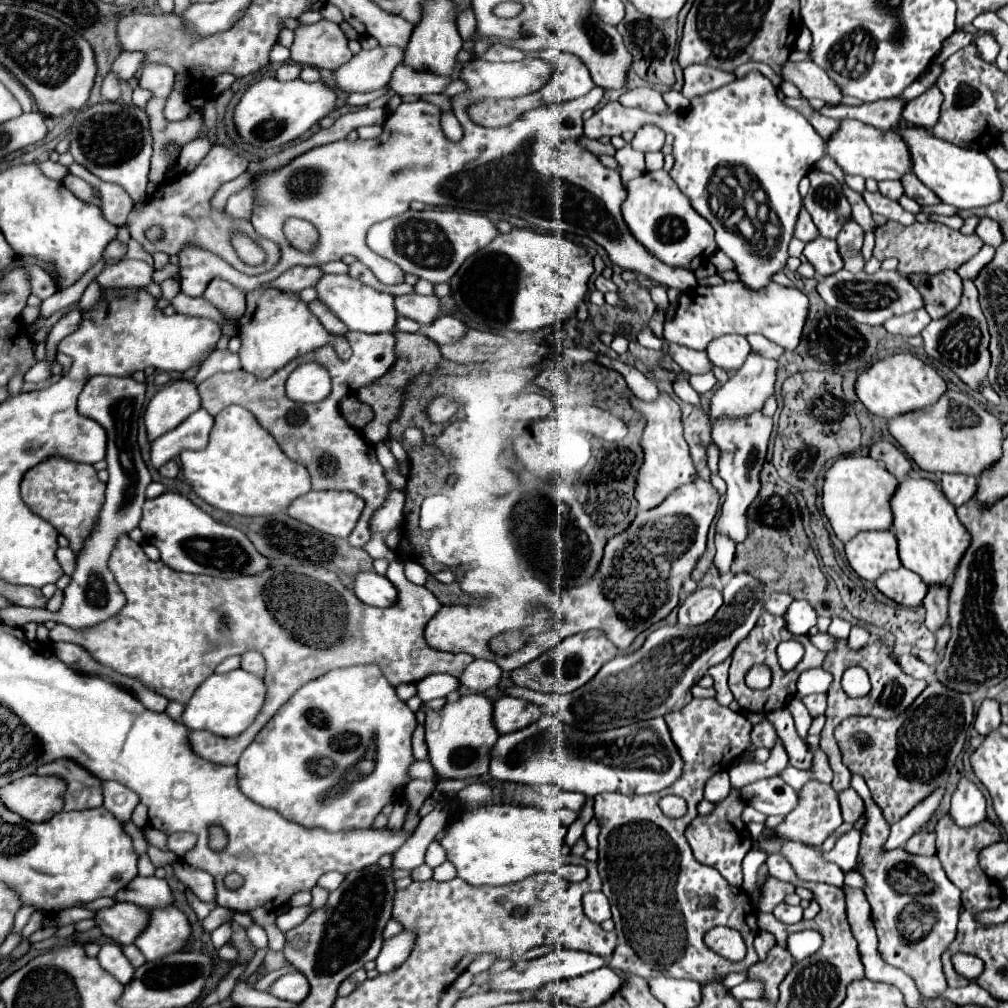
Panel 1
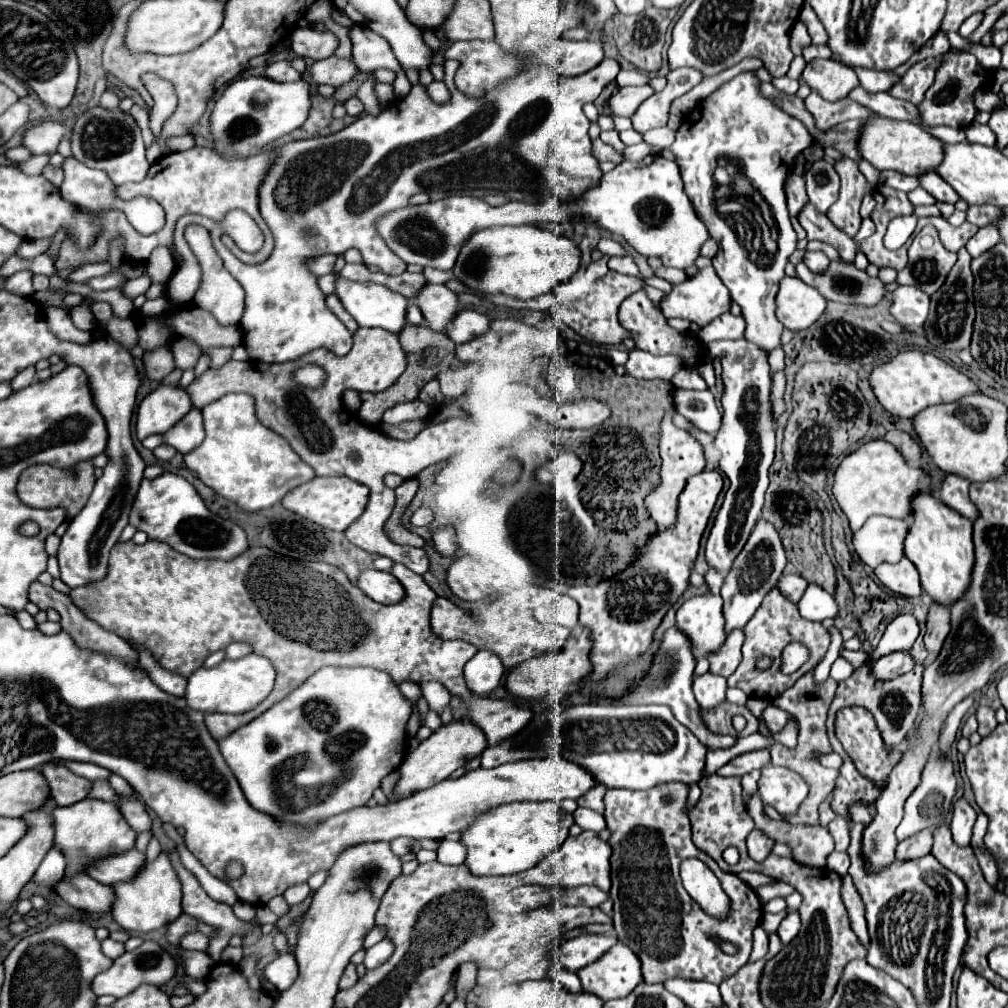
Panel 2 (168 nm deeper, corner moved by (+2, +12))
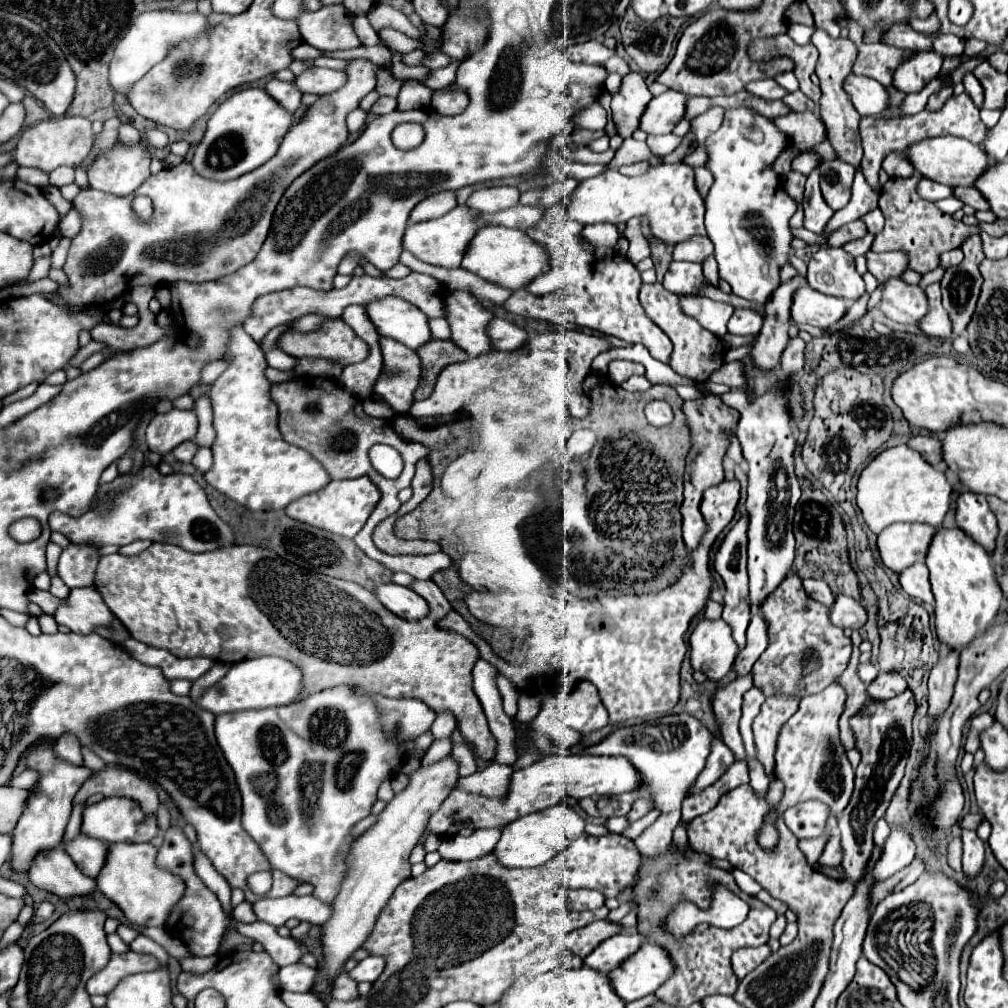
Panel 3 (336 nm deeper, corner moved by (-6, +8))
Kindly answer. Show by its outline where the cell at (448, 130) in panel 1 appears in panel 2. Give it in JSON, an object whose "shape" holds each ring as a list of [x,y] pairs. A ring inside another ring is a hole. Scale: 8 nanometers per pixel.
{"shape":[[[432,82],[426,90],[428,90],[430,98],[438,103],[446,102],[450,98],[449,90],[444,82]]]}

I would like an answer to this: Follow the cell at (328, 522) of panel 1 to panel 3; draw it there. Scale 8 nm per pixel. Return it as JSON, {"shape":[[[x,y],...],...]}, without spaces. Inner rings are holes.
{"shape":[[[366,476],[354,478],[354,480],[332,480],[326,488],[306,494],[294,500],[292,504],[288,504],[286,514],[294,520],[322,528],[326,532],[334,532],[344,538],[354,538],[360,532],[360,528],[366,524],[366,520],[370,518],[378,500],[380,500],[380,492]]]}

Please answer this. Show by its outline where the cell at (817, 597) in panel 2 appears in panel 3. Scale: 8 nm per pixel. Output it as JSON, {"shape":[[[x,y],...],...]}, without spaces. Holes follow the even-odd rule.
{"shape":[[[836,596],[836,602],[830,610],[830,618],[840,628],[860,630],[866,624],[868,614],[866,614],[866,608],[858,600],[854,600],[850,596]]]}

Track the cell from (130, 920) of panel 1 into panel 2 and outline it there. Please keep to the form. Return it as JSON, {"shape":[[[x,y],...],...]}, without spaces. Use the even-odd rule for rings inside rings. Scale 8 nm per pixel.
{"shape":[[[88,874],[62,878],[52,888],[64,902],[72,904],[78,910],[110,914],[114,908],[114,888],[98,884]]]}

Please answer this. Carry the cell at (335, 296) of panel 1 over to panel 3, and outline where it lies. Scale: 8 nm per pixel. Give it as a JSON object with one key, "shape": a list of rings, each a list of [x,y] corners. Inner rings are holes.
{"shape":[[[376,300],[374,304],[366,304],[366,310],[380,336],[402,342],[412,350],[418,350],[432,338],[428,316],[412,304],[406,304],[404,300]]]}

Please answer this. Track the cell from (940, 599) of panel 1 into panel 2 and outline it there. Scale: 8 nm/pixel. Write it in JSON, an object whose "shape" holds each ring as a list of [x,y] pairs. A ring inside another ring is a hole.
{"shape":[[[932,602],[928,620],[926,620],[926,628],[928,628],[928,632],[924,634],[924,642],[928,648],[928,660],[932,662],[938,656],[942,642],[950,632],[950,606]]]}

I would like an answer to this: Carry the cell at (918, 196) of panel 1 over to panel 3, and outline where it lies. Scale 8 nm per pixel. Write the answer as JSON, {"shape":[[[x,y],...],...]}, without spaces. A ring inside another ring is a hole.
{"shape":[[[956,188],[954,196],[960,198],[964,204],[972,206],[974,210],[990,210],[988,202],[984,200],[984,196],[976,188]]]}

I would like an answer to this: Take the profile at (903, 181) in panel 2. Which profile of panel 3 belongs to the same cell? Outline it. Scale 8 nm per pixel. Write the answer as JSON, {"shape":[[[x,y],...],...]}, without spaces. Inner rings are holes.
{"shape":[[[922,178],[920,184],[918,184],[918,192],[922,198],[930,200],[930,202],[936,202],[936,200],[942,200],[942,198],[948,198],[954,194],[954,188],[950,186],[944,186],[944,184],[938,184],[930,178]]]}

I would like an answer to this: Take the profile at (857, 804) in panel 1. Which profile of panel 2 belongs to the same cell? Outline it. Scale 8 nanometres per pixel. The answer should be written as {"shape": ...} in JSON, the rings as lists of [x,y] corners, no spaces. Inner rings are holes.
{"shape":[[[854,802],[854,804],[850,806],[850,816],[852,816],[854,822],[864,822],[864,824],[870,824],[870,822],[872,822],[868,808],[866,808],[864,804],[860,804],[860,802]]]}

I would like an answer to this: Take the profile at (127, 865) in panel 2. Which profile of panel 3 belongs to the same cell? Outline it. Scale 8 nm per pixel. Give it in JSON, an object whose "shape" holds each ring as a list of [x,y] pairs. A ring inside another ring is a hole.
{"shape":[[[78,834],[70,842],[62,842],[64,850],[76,862],[76,866],[90,878],[96,878],[102,862],[106,860],[106,844],[102,840],[90,838],[86,834]]]}

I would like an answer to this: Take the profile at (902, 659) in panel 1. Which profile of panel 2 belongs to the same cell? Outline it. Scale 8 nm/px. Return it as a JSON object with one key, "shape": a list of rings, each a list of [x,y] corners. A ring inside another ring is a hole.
{"shape":[[[892,652],[892,654],[886,654],[882,658],[878,658],[874,664],[872,664],[872,674],[880,680],[892,680],[894,676],[900,676],[900,674],[906,674],[914,668],[914,658],[906,652]]]}

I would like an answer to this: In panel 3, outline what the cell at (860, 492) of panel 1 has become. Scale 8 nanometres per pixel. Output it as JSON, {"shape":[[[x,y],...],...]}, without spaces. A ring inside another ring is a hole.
{"shape":[[[908,446],[888,448],[878,454],[864,470],[858,480],[858,508],[868,524],[868,528],[880,534],[884,528],[896,522],[926,522],[940,528],[950,510],[952,486],[948,484],[944,472],[930,466],[920,452]]]}

